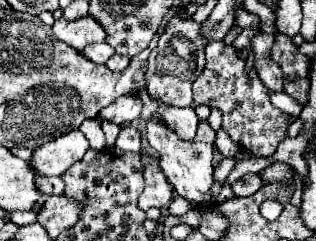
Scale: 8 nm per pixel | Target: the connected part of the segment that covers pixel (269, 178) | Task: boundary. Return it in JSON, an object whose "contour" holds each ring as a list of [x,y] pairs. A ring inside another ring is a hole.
{"contour":[[[274,162],[272,166],[264,168],[260,172],[260,176],[264,178],[264,184],[268,184],[268,182],[282,182],[282,180],[292,182],[292,170],[284,162]]]}

